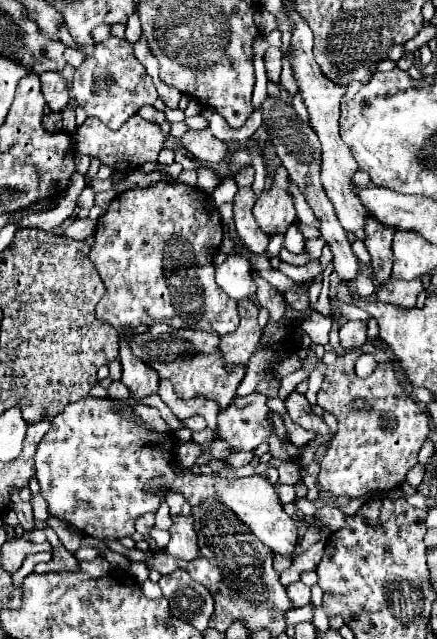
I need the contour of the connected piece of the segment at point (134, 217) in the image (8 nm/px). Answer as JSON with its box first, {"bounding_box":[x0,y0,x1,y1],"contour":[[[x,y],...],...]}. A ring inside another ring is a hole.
{"bounding_box":[91,182,239,336],"contour":[[[157,182],[151,184],[145,190],[129,190],[129,192],[121,192],[111,206],[107,208],[107,212],[103,214],[103,218],[97,224],[97,232],[95,232],[95,246],[91,246],[91,260],[95,264],[95,268],[99,270],[103,284],[107,288],[105,296],[99,300],[99,304],[95,306],[95,316],[97,320],[103,320],[107,324],[111,324],[113,328],[137,328],[137,326],[153,326],[153,322],[171,322],[173,318],[181,318],[183,324],[187,328],[193,330],[205,330],[205,332],[213,332],[217,336],[225,336],[229,332],[233,332],[239,324],[239,314],[237,314],[237,302],[229,300],[229,296],[225,296],[225,292],[221,292],[221,288],[215,284],[215,264],[213,264],[213,254],[217,254],[219,246],[223,240],[223,224],[217,212],[217,206],[211,198],[211,194],[207,194],[201,188],[195,186],[185,186],[185,184],[165,184],[165,182]]]}

